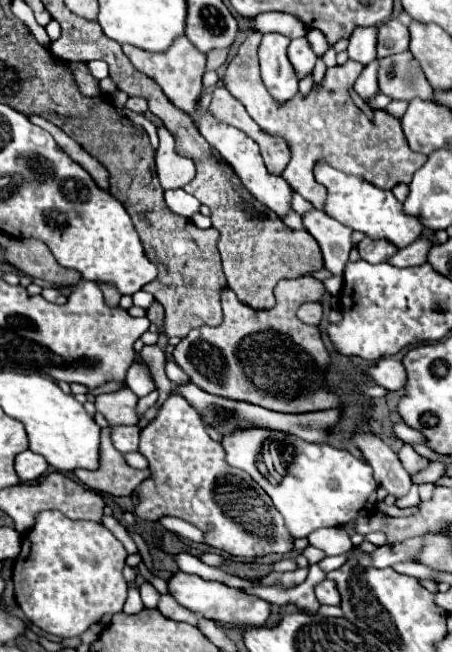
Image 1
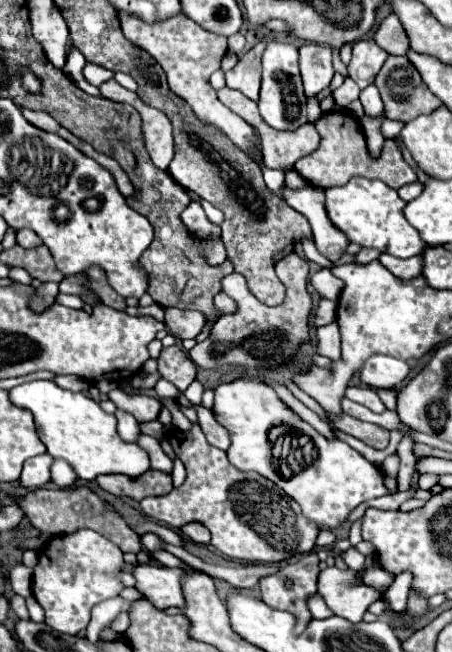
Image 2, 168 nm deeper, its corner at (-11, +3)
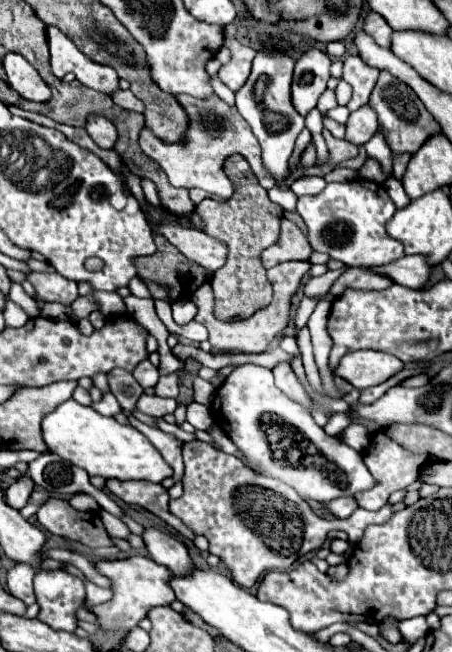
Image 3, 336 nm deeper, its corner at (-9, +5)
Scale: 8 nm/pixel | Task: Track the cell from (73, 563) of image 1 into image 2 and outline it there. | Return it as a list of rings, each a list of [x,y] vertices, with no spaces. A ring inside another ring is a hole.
[[[91,529],[55,535],[37,555],[39,561],[33,569],[33,597],[45,611],[45,623],[59,633],[77,635],[83,631],[89,625],[91,609],[105,599],[119,597],[125,589],[119,579],[125,565],[123,551]]]

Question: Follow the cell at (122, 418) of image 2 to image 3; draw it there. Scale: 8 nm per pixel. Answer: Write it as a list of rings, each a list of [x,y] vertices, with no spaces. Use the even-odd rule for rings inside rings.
[[[107,391],[107,393],[103,393],[103,399],[101,399],[99,403],[93,403],[91,407],[93,407],[95,411],[99,411],[101,415],[109,415],[109,417],[113,417],[115,413],[119,413],[119,411],[121,411],[121,407],[119,407],[119,403],[117,403],[115,395],[111,395],[109,391]]]

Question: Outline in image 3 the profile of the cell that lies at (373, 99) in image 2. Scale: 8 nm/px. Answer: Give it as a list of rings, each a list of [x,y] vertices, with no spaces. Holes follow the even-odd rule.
[[[369,105],[361,107],[349,115],[349,121],[345,127],[347,127],[345,141],[357,147],[365,145],[377,133],[377,115],[373,115],[373,109]]]

